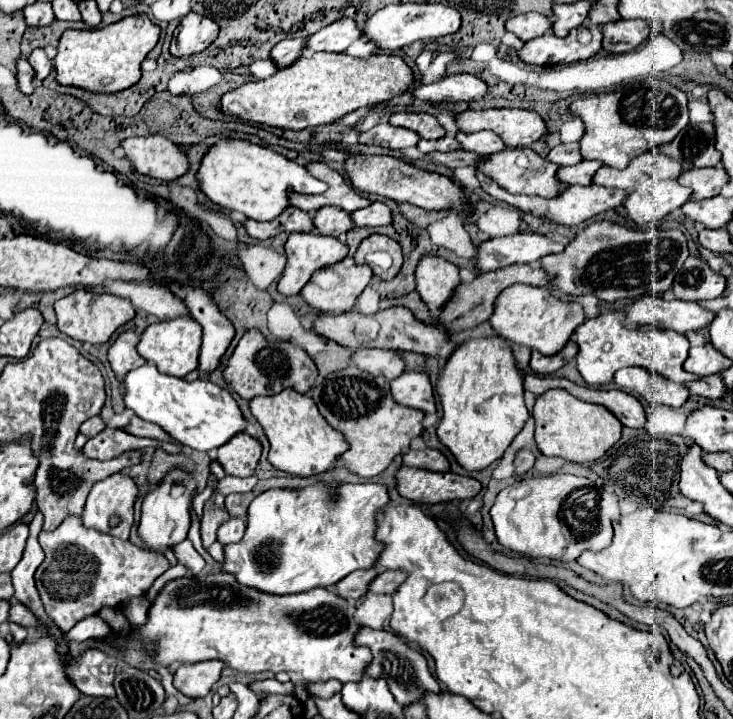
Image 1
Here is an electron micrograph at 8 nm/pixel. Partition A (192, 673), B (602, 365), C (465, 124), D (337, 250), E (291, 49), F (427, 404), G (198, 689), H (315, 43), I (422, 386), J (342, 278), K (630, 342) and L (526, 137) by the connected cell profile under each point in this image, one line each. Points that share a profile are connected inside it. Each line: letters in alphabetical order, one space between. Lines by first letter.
A G
B K
C L
D
E
F I
H
J

